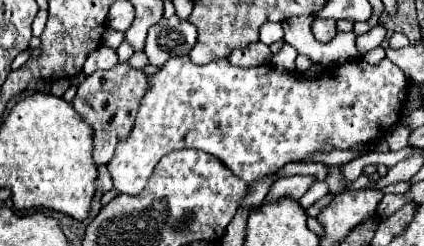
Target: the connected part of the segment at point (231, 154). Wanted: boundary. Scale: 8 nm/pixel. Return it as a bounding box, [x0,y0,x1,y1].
[107,57,407,195]

